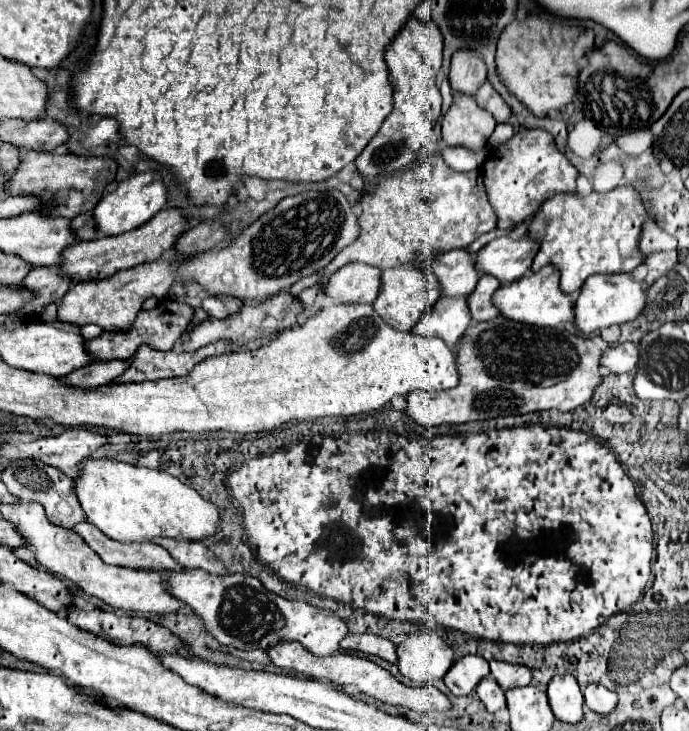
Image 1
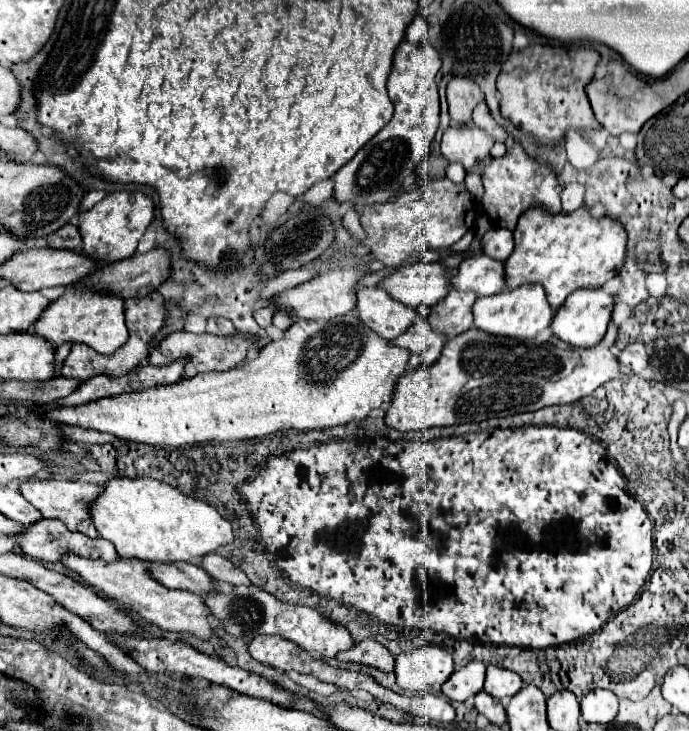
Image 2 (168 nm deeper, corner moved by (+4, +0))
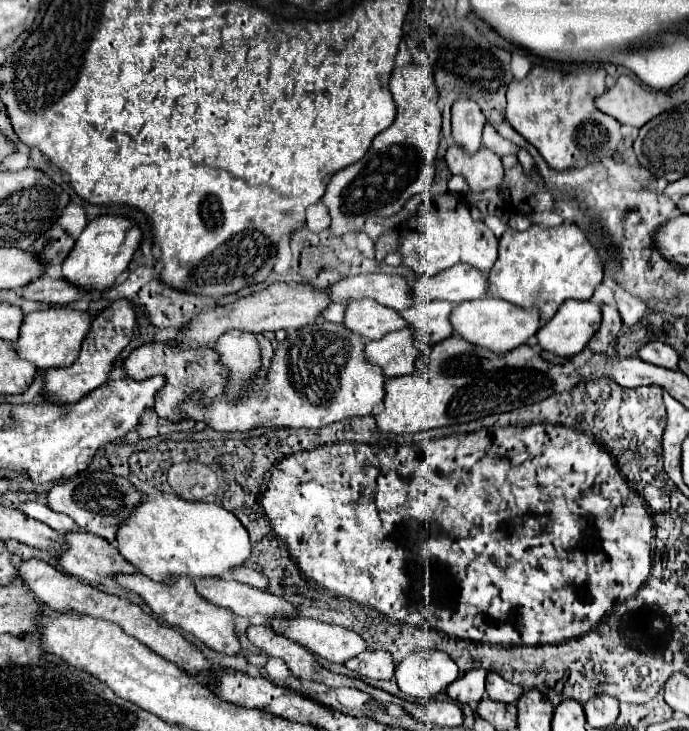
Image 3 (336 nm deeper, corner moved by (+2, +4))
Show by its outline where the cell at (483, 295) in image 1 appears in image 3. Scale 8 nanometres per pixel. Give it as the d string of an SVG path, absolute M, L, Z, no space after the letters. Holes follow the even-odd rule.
M433 300L429 304L413 304L411 308L399 312L411 328L415 328L415 340L433 346L453 334L451 312L455 304L447 300Z

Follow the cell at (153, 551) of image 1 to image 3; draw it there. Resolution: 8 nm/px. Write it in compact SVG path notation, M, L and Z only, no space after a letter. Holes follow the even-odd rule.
M195 578L193 580L195 590L199 590L199 594L221 606L221 608L229 608L233 610L237 616L255 616L255 614L263 614L265 618L271 616L283 616L283 614L297 614L295 608L275 596L269 594L267 590L257 590L251 588L247 584L241 584L233 578Z

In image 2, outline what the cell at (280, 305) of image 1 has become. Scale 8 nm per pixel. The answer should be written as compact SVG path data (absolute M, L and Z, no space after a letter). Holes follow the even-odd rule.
M173 332L169 336L165 336L159 346L155 346L153 350L149 350L147 362L149 364L157 364L157 366L165 366L169 362L175 362L177 358L187 358L185 362L185 374L181 374L181 378L193 378L201 372L225 372L231 368L237 368L247 354L247 348L253 344L253 340L245 338L243 334L231 336L231 338L221 338L221 336L213 336L213 334L191 334L191 332Z

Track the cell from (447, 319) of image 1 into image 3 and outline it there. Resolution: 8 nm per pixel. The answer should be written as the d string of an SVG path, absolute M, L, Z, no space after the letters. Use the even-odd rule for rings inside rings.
M403 328L383 336L381 340L367 342L365 356L369 362L383 368L385 376L403 376L415 372L415 360L419 356L417 342L411 328Z

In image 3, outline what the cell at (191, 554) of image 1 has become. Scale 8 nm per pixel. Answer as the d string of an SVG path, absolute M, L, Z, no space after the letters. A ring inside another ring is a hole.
M235 566L235 568L231 568L231 578L239 580L239 582L243 582L243 584L261 588L261 590L267 588L267 578L265 578L265 574L259 574L257 570L247 568L247 566Z

